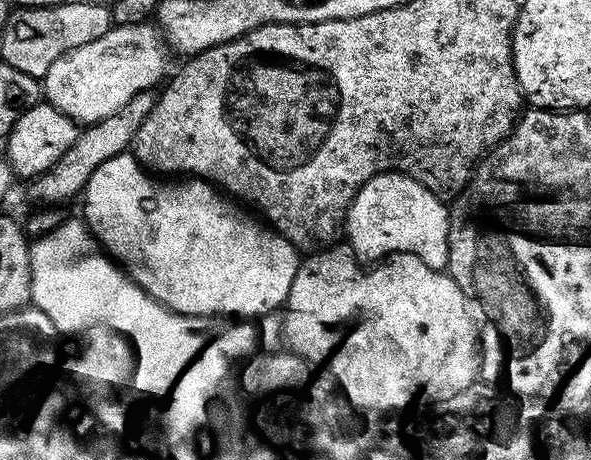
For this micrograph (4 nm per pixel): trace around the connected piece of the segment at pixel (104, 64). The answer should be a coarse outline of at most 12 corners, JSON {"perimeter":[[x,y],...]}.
{"perimeter":[[151,23],[62,54],[43,99],[81,125],[155,89],[168,60]]}

